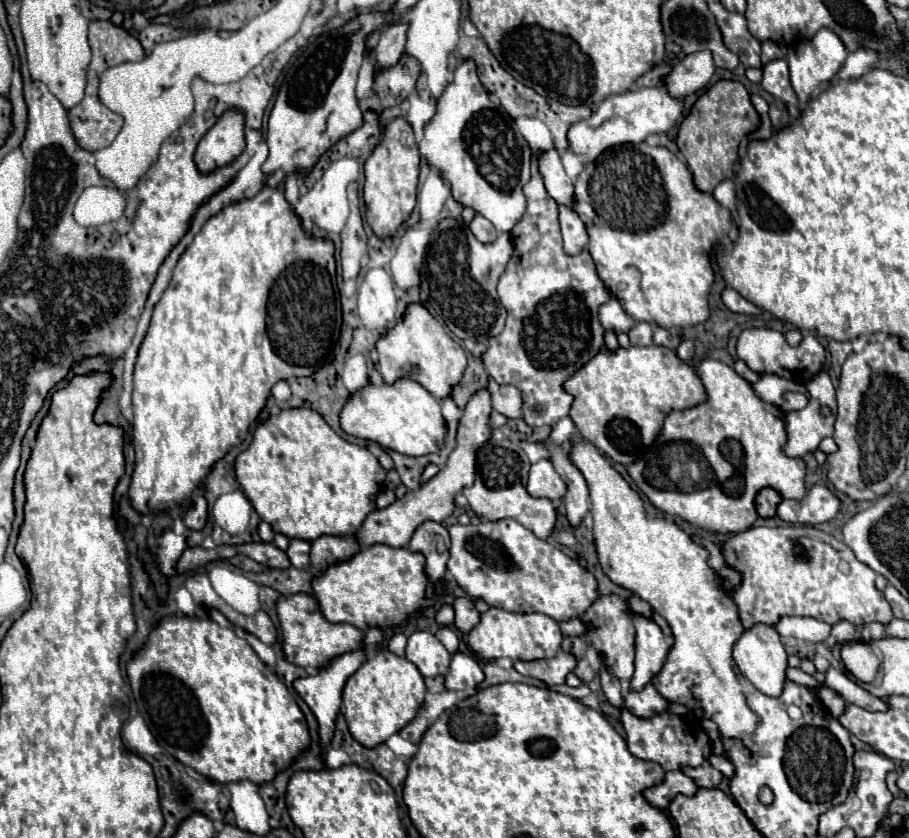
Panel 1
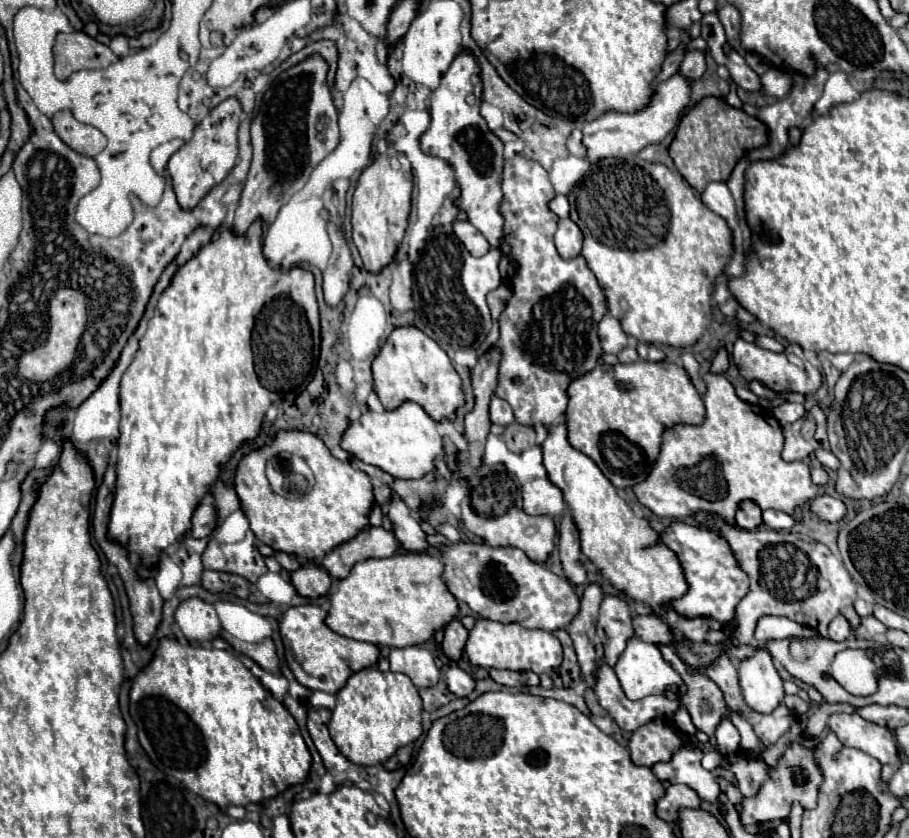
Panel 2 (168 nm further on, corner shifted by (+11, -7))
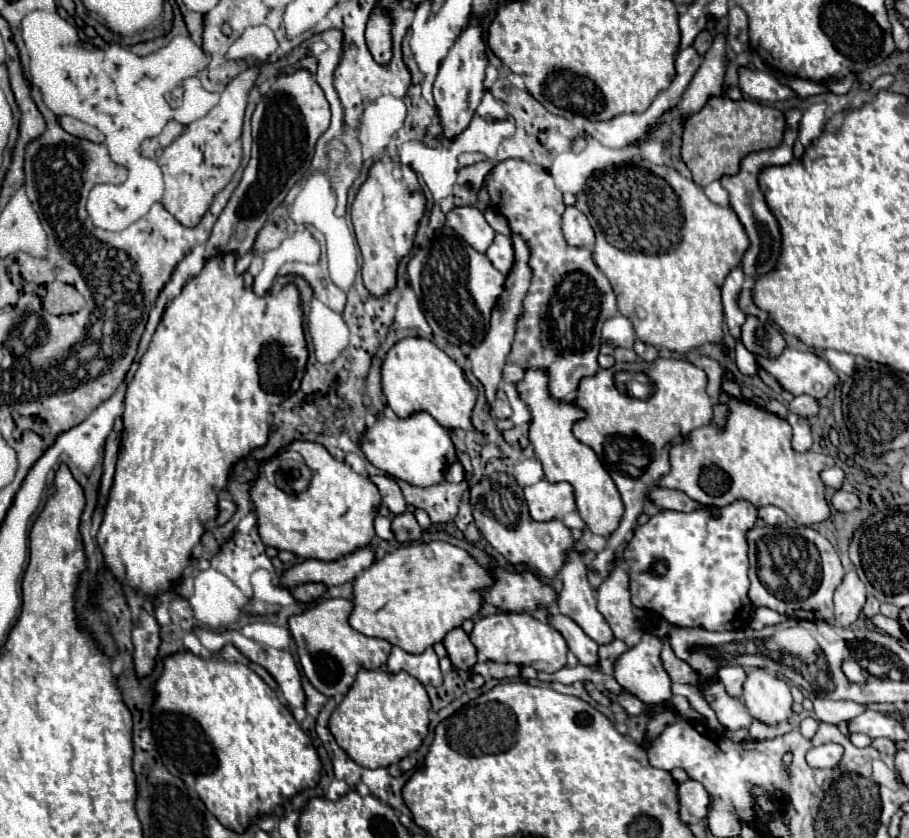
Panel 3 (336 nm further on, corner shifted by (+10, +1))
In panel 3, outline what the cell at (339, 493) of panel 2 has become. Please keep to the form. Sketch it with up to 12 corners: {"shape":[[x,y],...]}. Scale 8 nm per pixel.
{"shape":[[322,445],[288,495],[252,487],[264,545],[336,561],[374,539],[378,487]]}

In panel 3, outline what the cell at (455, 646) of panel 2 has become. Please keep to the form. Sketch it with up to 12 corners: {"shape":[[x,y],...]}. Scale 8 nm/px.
{"shape":[[452,629],[444,639],[456,669],[474,667],[476,647],[462,629]]}

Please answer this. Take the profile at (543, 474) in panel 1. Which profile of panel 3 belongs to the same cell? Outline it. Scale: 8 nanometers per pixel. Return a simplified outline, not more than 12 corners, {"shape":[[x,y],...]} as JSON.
{"shape":[[546,479],[524,489],[534,521],[576,511],[574,489]]}

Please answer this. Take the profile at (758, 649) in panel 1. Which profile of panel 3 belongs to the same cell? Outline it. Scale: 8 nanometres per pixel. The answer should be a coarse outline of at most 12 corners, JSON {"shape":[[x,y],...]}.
{"shape":[[750,669],[742,699],[766,725],[792,717],[788,685]]}

